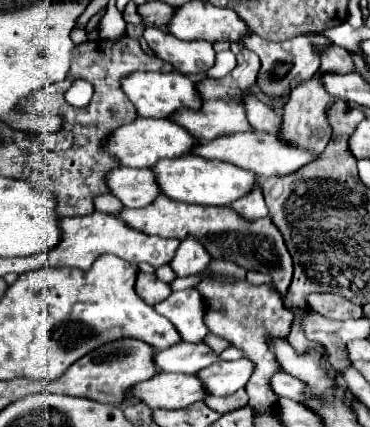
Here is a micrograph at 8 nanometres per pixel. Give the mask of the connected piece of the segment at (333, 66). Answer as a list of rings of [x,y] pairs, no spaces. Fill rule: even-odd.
[[[332,46],[332,48],[324,48],[324,60],[320,66],[322,74],[346,74],[354,70],[354,62],[352,56],[340,48],[340,46]]]

